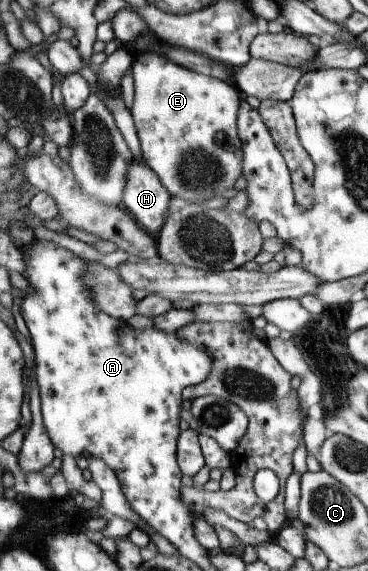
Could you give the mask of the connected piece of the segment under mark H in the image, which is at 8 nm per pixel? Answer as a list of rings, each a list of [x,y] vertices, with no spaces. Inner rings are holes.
[[[133,158],[126,173],[124,209],[154,237],[160,236],[170,219],[172,195],[160,175],[145,160]]]

